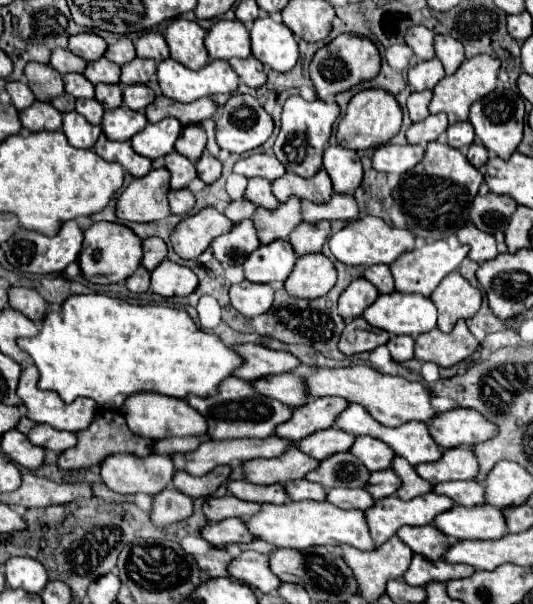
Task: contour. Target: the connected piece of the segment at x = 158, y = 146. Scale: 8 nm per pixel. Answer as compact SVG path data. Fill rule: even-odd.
M164 118L156 124L146 124L142 132L132 138L132 148L136 154L156 160L174 150L174 142L182 132L182 124L174 118Z

